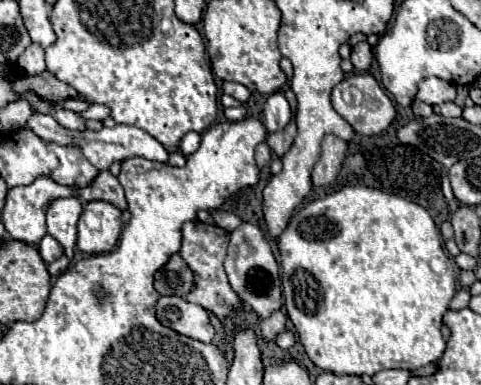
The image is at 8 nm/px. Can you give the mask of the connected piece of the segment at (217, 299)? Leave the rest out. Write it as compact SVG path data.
M187 221L181 227L181 235L183 235L183 241L181 241L179 255L193 271L193 289L185 295L185 299L189 303L201 305L205 311L213 313L219 319L231 317L235 311L243 313L247 305L231 289L231 285L227 281L227 273L223 269L227 245L229 245L229 233L217 225L209 225L209 223L201 223L201 221Z

